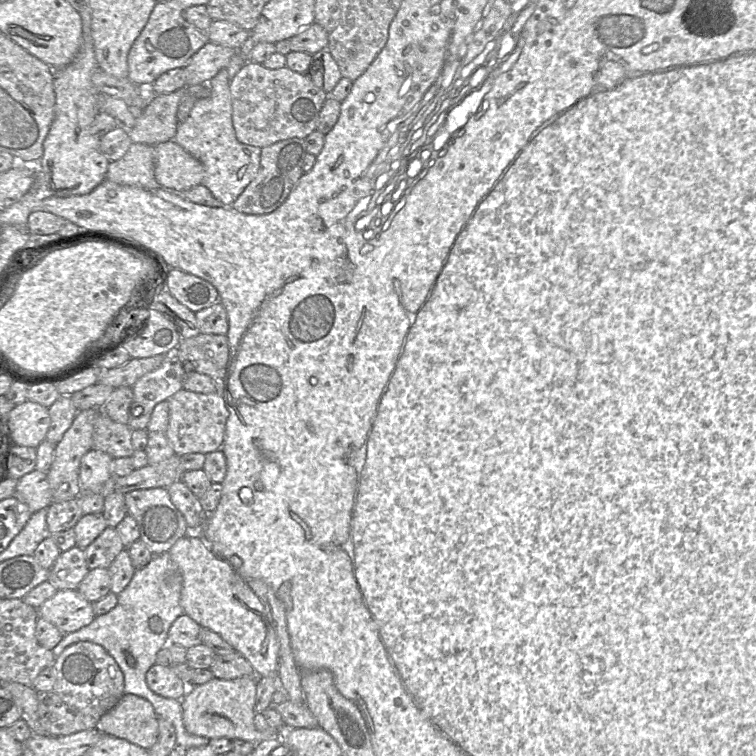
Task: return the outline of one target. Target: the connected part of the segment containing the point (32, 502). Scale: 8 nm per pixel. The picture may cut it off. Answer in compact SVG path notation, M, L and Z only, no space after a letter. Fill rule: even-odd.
M33 470L18 479L13 497L25 503L31 513L47 508L52 503L47 473Z

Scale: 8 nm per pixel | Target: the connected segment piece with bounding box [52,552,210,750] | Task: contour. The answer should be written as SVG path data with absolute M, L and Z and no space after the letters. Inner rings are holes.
M168 552L155 555L144 567L135 571L128 586L117 595L117 605L108 613L95 617L87 626L65 634L52 649L58 657L68 646L88 641L101 645L116 661L124 675L124 691L148 700L159 717L169 720L176 729L177 746L185 750L208 745L210 739L192 735L185 729L181 700L166 698L153 692L147 685L147 671L155 664L160 649L169 644L168 632L173 622L184 611L180 604L182 575ZM127 652L132 654L131 665Z

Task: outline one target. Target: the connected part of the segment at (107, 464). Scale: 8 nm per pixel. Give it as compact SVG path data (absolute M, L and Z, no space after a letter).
M98 449L89 450L82 457L79 469L82 492L97 491L113 475L112 461L112 456Z

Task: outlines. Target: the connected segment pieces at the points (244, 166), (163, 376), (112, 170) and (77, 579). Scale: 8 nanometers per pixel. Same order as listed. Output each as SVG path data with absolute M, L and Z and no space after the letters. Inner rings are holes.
M227 68L221 69L209 82L210 95L208 98L198 99L188 117L177 126L174 141L202 163L205 175L202 185L206 186L213 196L222 202L223 207L231 207L239 195L256 177L261 161L261 149L238 141L232 119L232 98Z
M176 353L167 355L155 370L140 377L131 387L133 402L128 426L133 430L146 429L154 407L183 388L183 381L193 371L191 363L182 363Z
M131 143L122 158L109 163L106 179L120 185L144 189L160 188L155 179L154 146Z
M75 546L60 553L50 569L48 581L57 590L76 590L89 571L84 549Z

